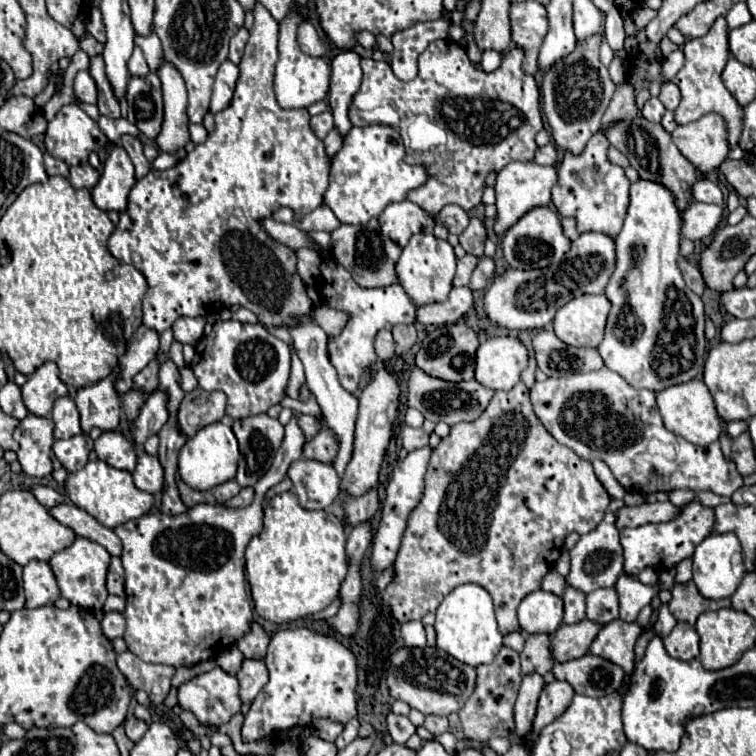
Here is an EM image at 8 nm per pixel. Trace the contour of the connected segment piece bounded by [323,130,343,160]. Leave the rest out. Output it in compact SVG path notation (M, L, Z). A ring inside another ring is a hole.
M331 130L331 132L327 134L327 138L323 140L323 144L325 144L325 152L327 152L327 158L329 158L329 160L335 156L335 150L339 150L339 146L343 146L341 136L339 136L337 130Z

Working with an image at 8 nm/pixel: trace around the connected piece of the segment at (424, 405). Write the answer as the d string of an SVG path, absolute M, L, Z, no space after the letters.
M415 366L409 370L407 406L419 410L431 422L441 422L443 420L449 426L453 426L457 422L471 422L471 420L475 420L483 414L483 410L487 408L491 398L493 398L493 390L481 386L477 380L453 384L453 382L445 382L445 380L427 376L423 370L419 370Z

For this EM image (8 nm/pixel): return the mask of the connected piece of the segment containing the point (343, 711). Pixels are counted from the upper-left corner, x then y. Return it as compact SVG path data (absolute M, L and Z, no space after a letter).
M309 628L279 630L269 644L265 664L269 682L245 714L241 736L245 742L257 738L279 738L279 732L297 724L307 726L311 718L329 716L339 722L357 718L357 662L349 648L337 638L317 634Z

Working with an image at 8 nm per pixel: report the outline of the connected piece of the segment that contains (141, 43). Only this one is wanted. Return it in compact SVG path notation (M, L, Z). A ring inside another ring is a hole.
M151 32L149 36L139 36L139 34L135 34L135 44L143 50L143 54L145 54L145 58L147 58L147 64L149 64L151 70L155 72L155 70L161 66L161 62L163 62L163 58L161 58L163 48L161 48L161 42L159 42L157 34L155 34L155 32Z

